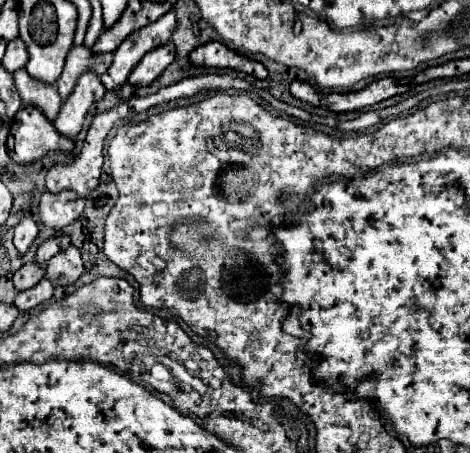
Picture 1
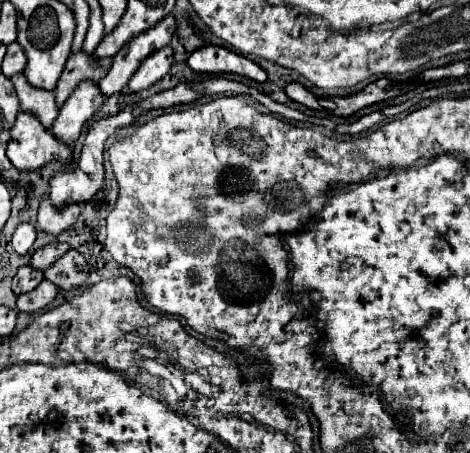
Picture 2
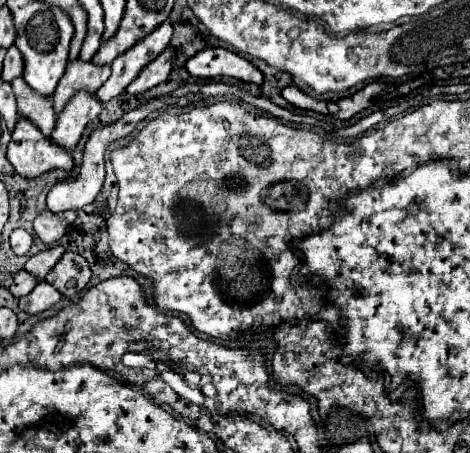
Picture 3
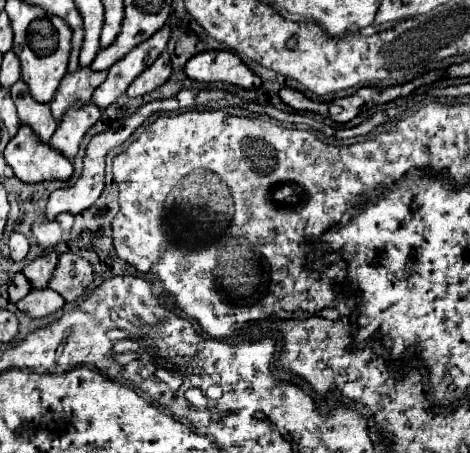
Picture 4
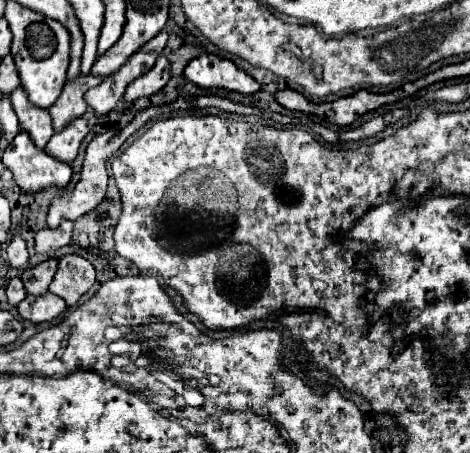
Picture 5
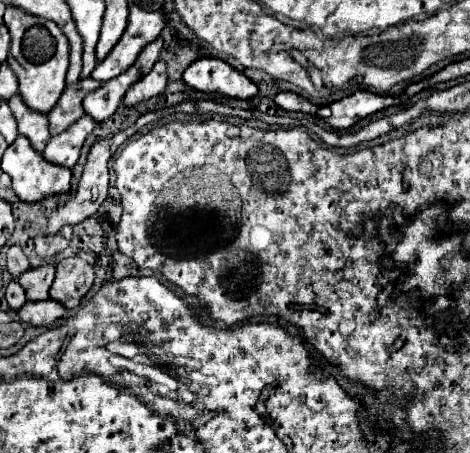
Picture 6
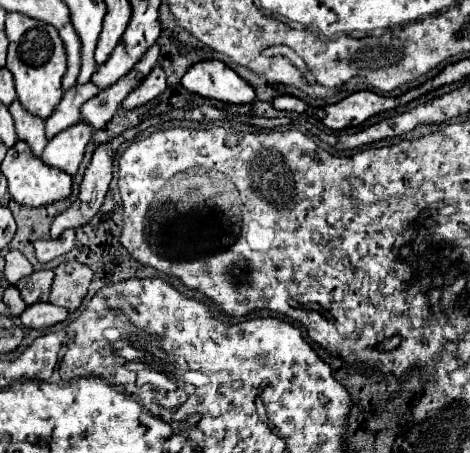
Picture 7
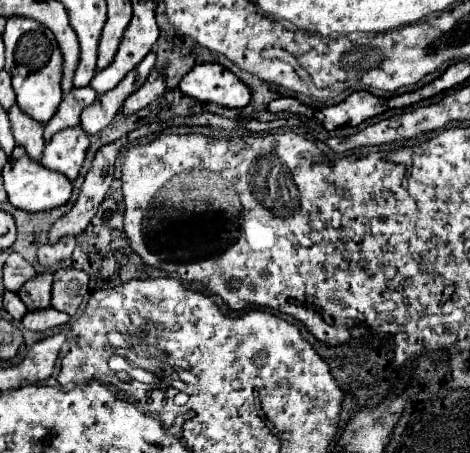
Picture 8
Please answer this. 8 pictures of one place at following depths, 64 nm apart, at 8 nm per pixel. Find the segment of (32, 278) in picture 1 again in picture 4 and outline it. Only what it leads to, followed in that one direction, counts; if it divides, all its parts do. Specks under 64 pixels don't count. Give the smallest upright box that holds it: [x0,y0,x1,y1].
[8,272,32,302]

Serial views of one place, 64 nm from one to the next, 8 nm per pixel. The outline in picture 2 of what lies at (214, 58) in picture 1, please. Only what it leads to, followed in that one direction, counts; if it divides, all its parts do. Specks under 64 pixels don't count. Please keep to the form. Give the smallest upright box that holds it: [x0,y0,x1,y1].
[188,44,266,82]

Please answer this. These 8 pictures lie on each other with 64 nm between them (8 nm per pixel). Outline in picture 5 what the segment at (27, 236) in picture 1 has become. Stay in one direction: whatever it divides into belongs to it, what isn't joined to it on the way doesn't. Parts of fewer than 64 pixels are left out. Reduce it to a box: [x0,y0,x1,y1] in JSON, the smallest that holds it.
[8,236,28,268]

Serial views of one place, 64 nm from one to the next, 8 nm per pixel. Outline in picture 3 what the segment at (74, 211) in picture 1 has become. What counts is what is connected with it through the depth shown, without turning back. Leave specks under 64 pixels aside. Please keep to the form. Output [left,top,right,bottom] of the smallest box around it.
[34,210,76,244]

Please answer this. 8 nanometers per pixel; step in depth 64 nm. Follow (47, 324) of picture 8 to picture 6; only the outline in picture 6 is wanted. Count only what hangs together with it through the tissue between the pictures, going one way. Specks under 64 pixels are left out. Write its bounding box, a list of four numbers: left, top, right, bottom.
[18,300,66,326]

